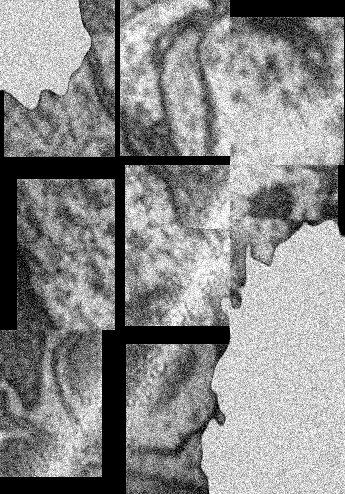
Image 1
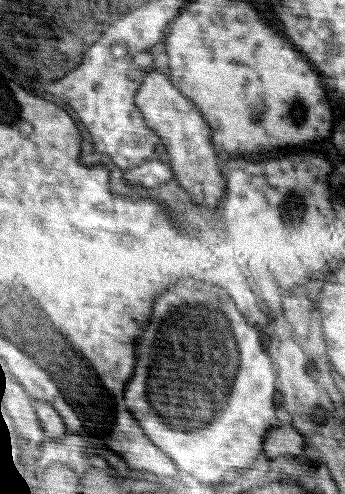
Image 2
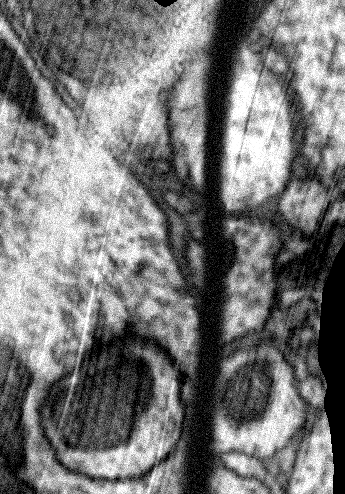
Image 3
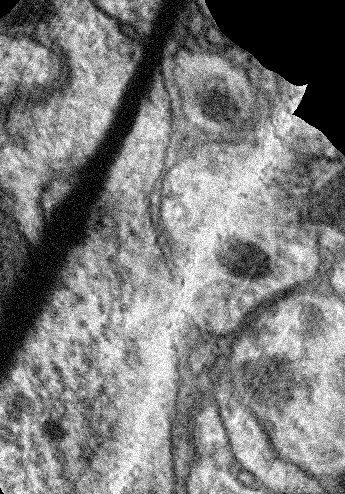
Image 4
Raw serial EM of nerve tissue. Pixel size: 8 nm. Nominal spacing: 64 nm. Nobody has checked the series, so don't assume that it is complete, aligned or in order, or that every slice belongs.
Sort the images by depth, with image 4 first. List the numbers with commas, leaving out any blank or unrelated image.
4, 3, 1, 2

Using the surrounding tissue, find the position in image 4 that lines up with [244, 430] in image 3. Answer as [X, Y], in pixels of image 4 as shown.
[191, 71]

